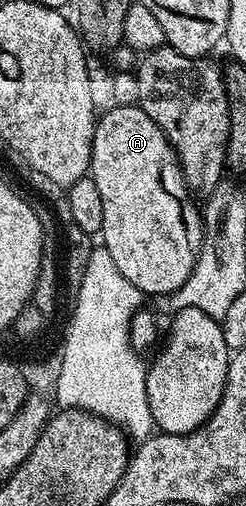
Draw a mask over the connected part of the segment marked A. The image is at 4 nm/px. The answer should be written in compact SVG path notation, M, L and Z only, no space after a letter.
M112 105L109 108L96 121L90 168L90 178L94 185L98 185L98 194L102 196L102 246L114 257L123 277L136 286L144 297L170 297L194 269L194 261L204 240L204 217L198 203L192 200L195 198L184 180L176 151L158 125L154 125L154 121L150 121L138 105Z

